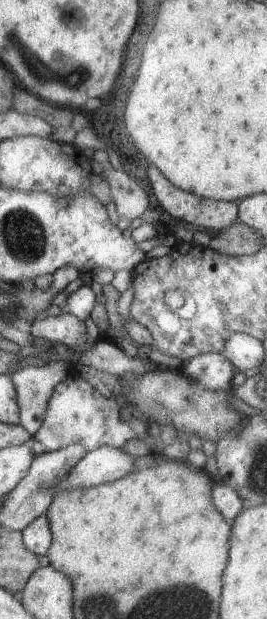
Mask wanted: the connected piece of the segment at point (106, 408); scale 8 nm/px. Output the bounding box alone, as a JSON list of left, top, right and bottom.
[33,372,154,451]

